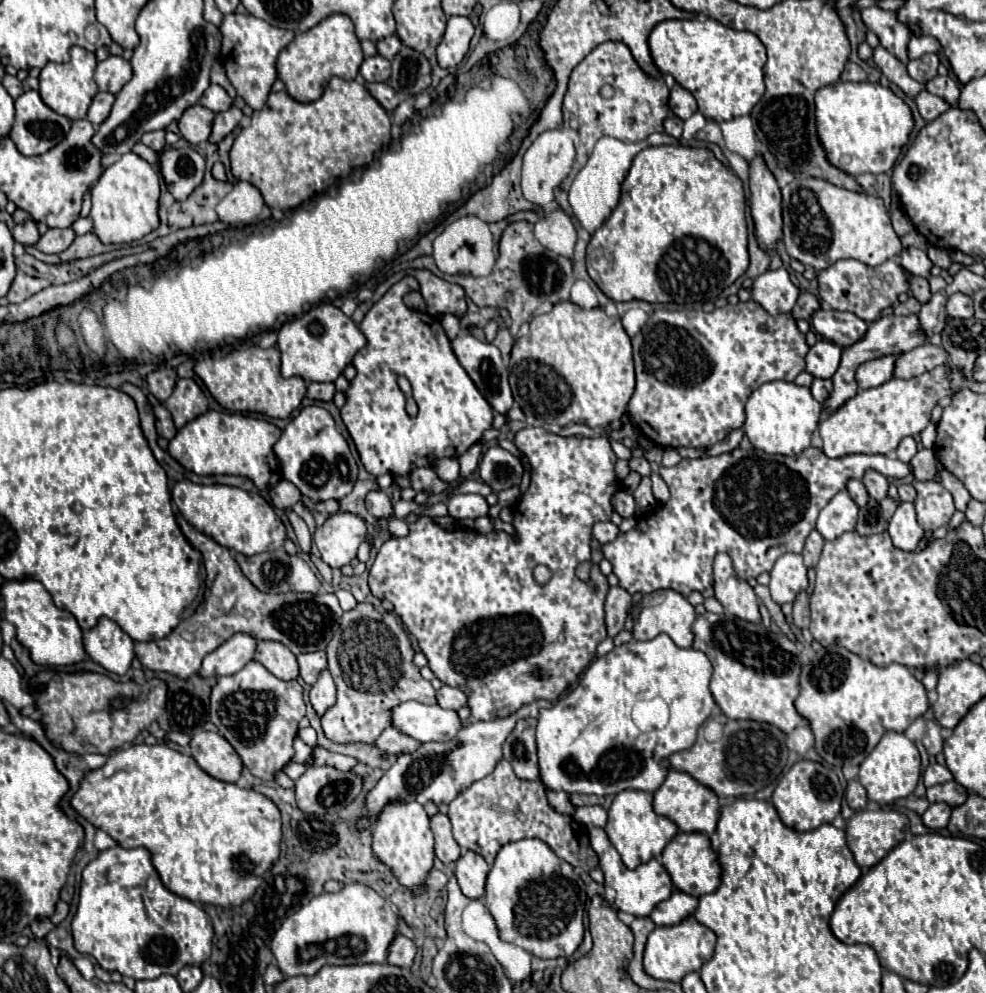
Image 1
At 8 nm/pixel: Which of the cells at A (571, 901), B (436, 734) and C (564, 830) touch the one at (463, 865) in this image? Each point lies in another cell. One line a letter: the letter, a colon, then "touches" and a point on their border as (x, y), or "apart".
A: touches (485, 882)
B: apart
C: touches (478, 854)

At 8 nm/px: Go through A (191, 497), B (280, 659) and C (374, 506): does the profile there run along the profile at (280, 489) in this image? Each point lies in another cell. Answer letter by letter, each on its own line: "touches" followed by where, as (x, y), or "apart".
A: touches (269, 501)
B: apart
C: apart

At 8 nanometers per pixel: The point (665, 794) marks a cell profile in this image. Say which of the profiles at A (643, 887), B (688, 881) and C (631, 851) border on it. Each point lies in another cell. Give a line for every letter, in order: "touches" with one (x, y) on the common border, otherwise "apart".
A: apart
B: touches (695, 831)
C: touches (663, 814)

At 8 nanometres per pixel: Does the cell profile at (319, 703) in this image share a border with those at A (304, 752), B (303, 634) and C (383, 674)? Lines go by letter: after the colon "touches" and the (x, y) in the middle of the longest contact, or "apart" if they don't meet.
A: apart
B: apart
C: touches (335, 699)

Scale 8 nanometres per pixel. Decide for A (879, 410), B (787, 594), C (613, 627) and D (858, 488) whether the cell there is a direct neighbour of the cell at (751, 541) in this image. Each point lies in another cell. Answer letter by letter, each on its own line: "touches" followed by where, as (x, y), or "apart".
A: touches (854, 453)
B: touches (783, 554)
C: touches (625, 590)
D: touches (850, 479)

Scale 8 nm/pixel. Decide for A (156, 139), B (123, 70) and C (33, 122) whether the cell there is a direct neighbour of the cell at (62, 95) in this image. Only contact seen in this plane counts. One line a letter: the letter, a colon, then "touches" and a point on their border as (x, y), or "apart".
A: apart
B: touches (94, 79)
C: touches (52, 108)

